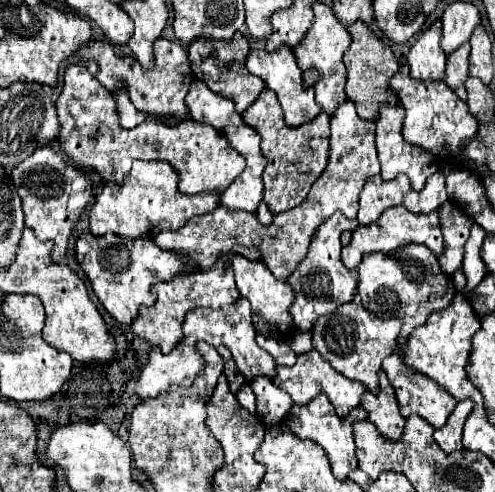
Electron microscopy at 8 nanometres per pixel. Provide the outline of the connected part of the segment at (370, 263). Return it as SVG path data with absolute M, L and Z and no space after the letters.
M407 245L405 249L397 249L397 253L369 253L363 257L357 267L359 273L359 297L367 311L379 313L377 317L403 319L403 331L397 337L397 347L403 349L409 341L409 335L415 327L423 325L433 311L441 311L451 305L457 295L453 279L441 273L437 257L425 249L425 245Z

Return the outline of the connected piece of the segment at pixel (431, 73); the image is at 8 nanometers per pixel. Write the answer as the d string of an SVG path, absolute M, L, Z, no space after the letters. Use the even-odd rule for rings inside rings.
M435 21L411 47L407 55L409 73L419 81L441 81L445 77L445 61L447 55L441 49L441 21Z

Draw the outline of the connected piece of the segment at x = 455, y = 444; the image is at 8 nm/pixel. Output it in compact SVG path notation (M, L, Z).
M459 401L455 411L449 415L447 423L435 431L435 441L437 445L445 451L445 453L453 453L453 451L461 451L461 433L463 433L463 425L467 415L473 411L473 403L471 401Z

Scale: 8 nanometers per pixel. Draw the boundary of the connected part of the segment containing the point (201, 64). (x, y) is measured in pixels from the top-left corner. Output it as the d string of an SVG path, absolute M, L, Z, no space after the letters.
M237 33L229 43L205 39L205 41L193 41L193 45L189 45L189 61L191 61L191 69L193 69L195 77L201 79L211 91L215 91L223 97L229 97L235 103L237 113L243 113L265 89L265 83L261 79L257 79L255 75L251 75L245 67L245 59L247 59L249 51L251 51L249 41L241 33Z

